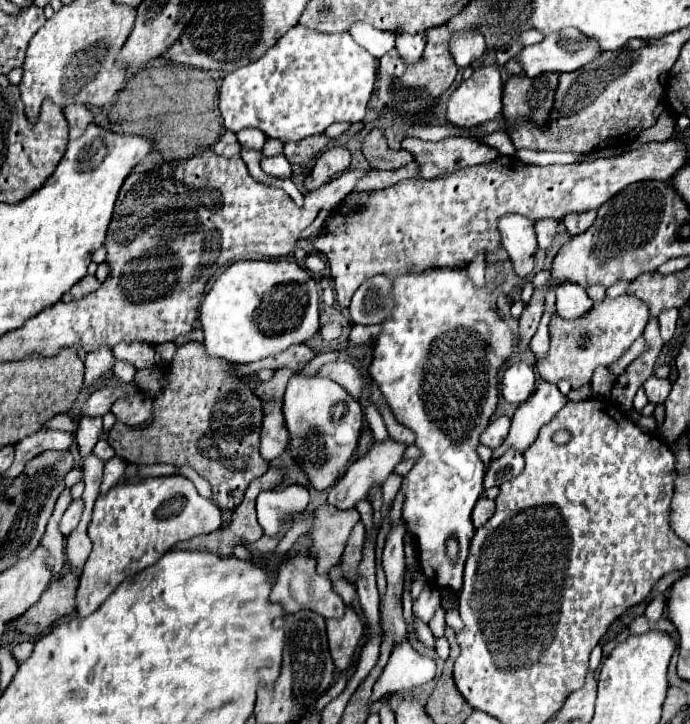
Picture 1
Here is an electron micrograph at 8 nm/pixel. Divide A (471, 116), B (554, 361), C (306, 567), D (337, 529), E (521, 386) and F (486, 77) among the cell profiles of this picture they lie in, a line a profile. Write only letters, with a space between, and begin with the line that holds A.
A F
B
C
D
E

